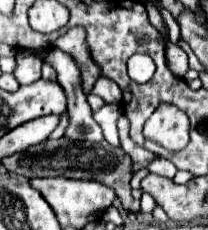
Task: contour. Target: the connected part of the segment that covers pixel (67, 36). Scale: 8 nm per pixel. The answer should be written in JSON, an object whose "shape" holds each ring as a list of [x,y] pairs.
{"shape":[[[72,27],[64,35],[60,35],[54,45],[58,49],[70,51],[76,57],[76,63],[80,65],[80,71],[84,73],[84,91],[92,91],[96,79],[100,77],[100,67],[94,65],[96,61],[92,59],[90,49],[86,45],[86,29],[84,27]]]}

